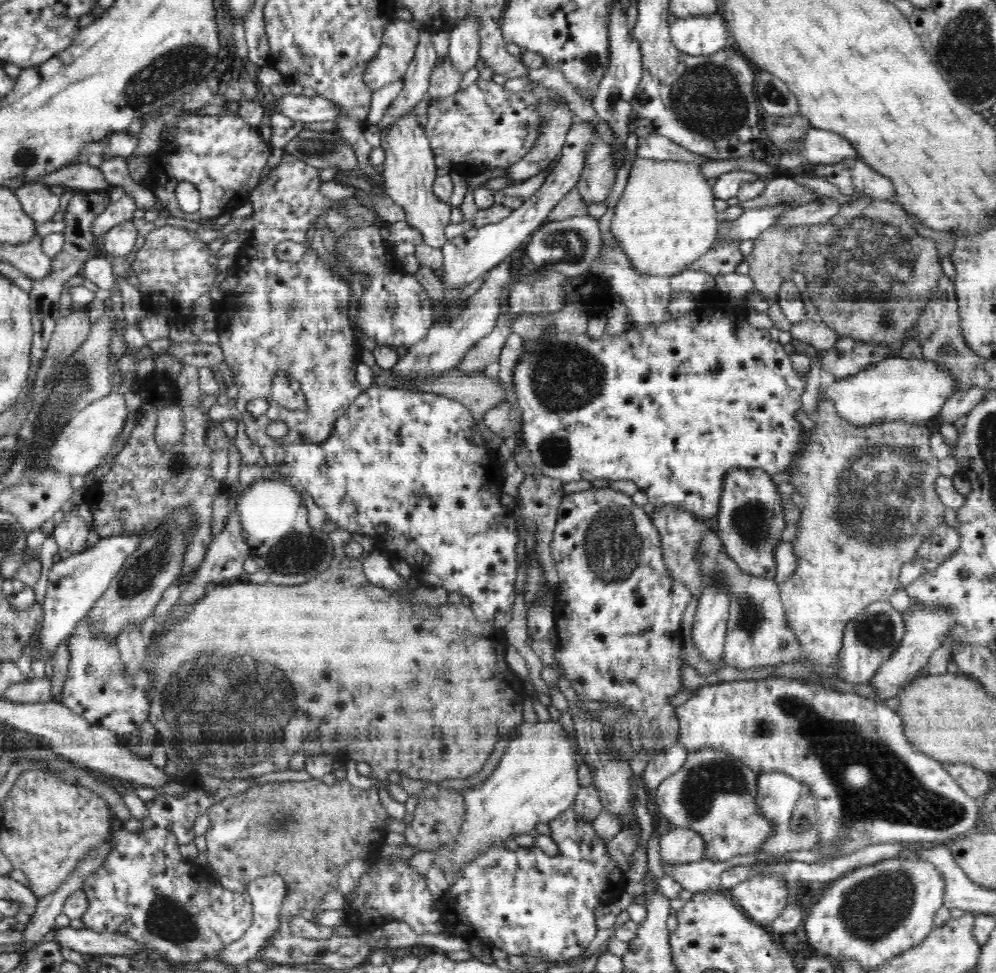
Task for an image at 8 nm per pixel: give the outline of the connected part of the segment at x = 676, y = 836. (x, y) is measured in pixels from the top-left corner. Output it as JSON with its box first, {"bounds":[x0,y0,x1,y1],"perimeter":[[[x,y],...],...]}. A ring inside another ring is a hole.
{"bounds":[660,828,704,864],"perimeter":[[[674,828],[664,832],[664,834],[660,837],[660,858],[661,862],[665,862],[665,864],[684,864],[699,861],[703,858],[704,854],[704,839],[701,837],[701,834],[690,830],[689,828]]]}

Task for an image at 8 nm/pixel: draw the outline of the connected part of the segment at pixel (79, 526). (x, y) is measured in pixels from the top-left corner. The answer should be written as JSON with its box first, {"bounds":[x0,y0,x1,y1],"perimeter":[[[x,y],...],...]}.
{"bounds":[53,515,89,554],"perimeter":[[[66,515],[63,521],[54,526],[53,535],[59,548],[72,554],[86,551],[88,545],[89,526],[77,515]]]}

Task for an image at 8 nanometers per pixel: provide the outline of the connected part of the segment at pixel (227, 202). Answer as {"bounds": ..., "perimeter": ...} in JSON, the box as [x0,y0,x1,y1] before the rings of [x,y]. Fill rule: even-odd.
{"bounds":[148,110,272,224],"perimeter":[[[183,110],[182,115],[173,121],[176,127],[176,138],[173,141],[164,142],[154,154],[148,157],[149,176],[155,176],[150,190],[157,196],[158,202],[176,220],[182,220],[194,224],[201,219],[228,215],[245,203],[250,202],[252,190],[259,184],[262,169],[266,166],[266,160],[270,156],[272,146],[266,142],[258,130],[253,129],[238,113],[226,111],[218,115],[196,115],[194,111]],[[188,181],[198,189],[201,199],[201,208],[198,212],[184,212],[180,209],[175,196],[175,190],[179,182]]]}

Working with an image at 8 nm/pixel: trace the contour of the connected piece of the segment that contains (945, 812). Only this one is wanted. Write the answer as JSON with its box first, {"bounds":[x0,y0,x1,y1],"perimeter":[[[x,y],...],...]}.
{"bounds":[675,677,980,862],"perimeter":[[[768,677],[766,680],[744,680],[716,683],[700,687],[684,704],[675,708],[679,722],[679,740],[685,744],[687,751],[691,754],[702,748],[723,750],[731,757],[739,758],[747,767],[760,775],[772,771],[780,771],[790,775],[808,786],[815,796],[815,803],[820,812],[819,821],[816,825],[818,833],[818,844],[813,848],[814,852],[826,856],[823,862],[842,858],[872,846],[884,842],[924,842],[925,844],[948,844],[956,837],[962,837],[969,830],[980,829],[980,801],[966,794],[956,779],[944,769],[942,763],[930,756],[912,749],[912,745],[906,739],[902,728],[900,715],[882,703],[876,703],[874,699],[864,698],[854,692],[841,692],[836,689],[826,689],[819,684],[793,680],[792,678]]]}

